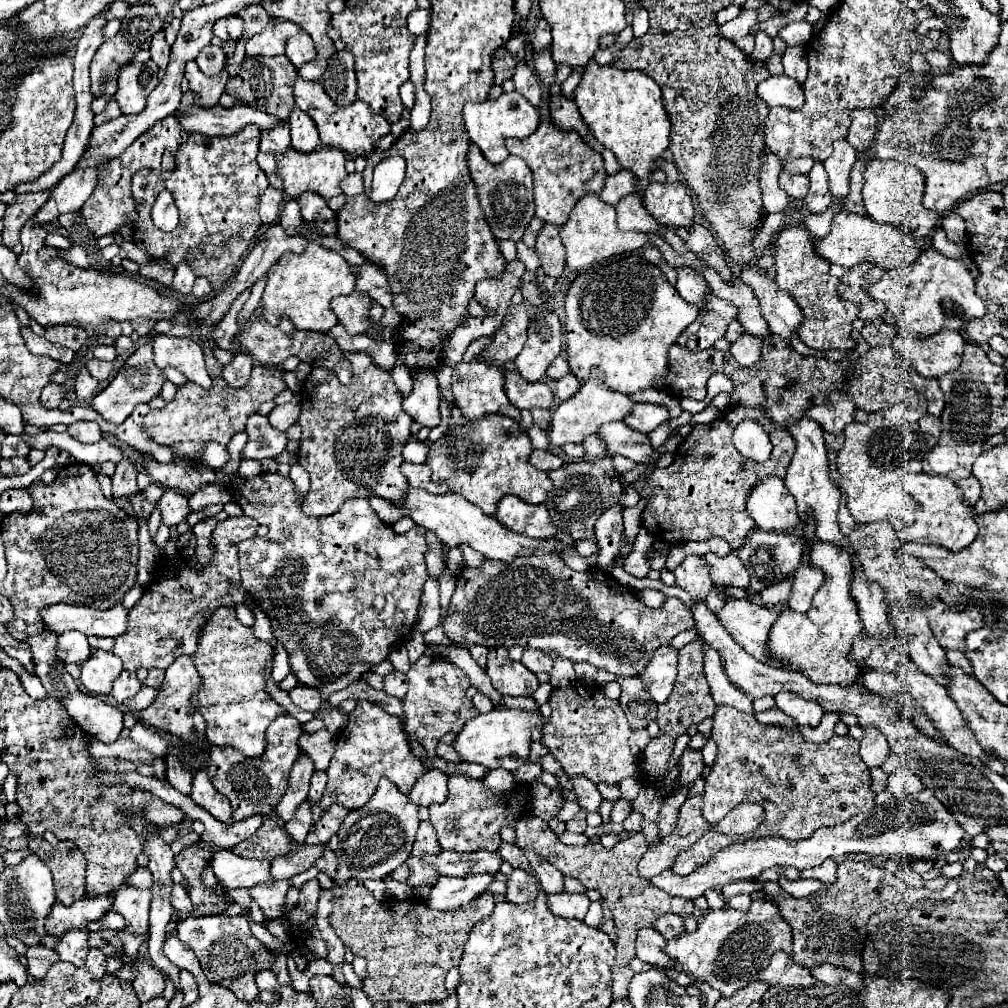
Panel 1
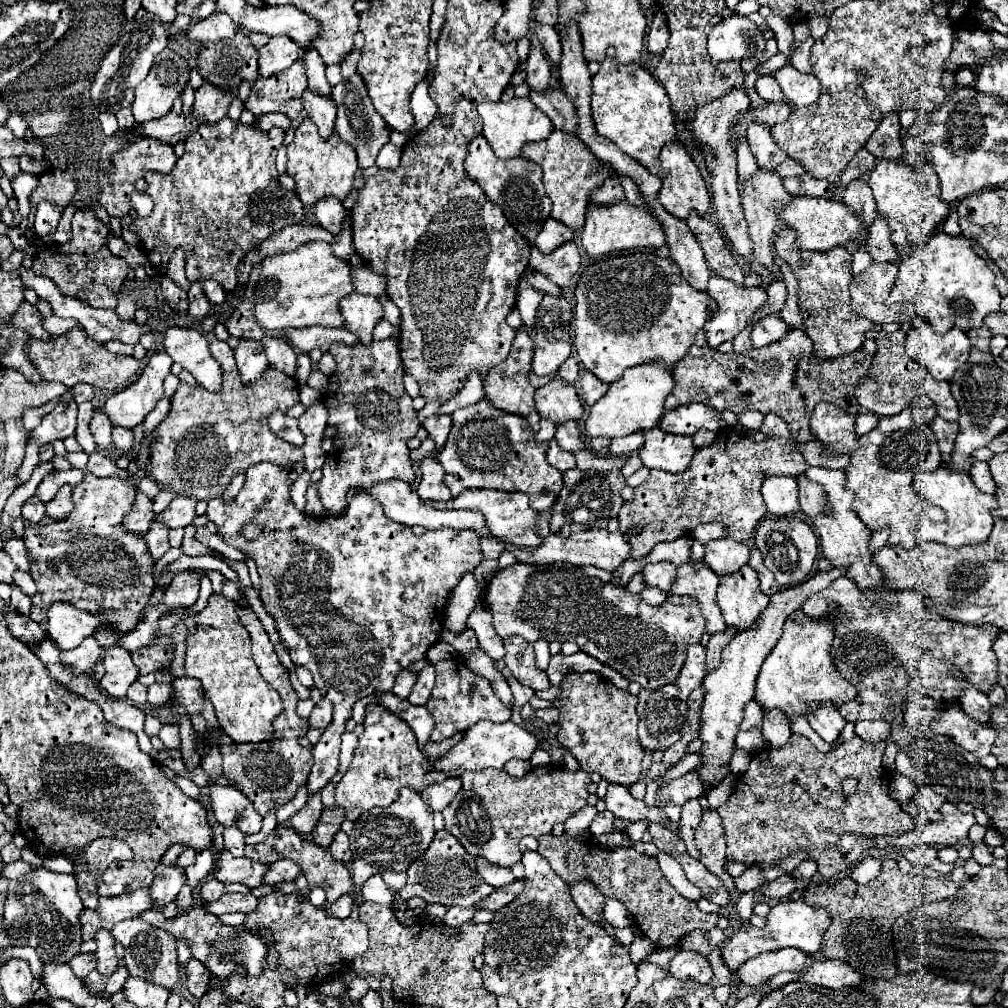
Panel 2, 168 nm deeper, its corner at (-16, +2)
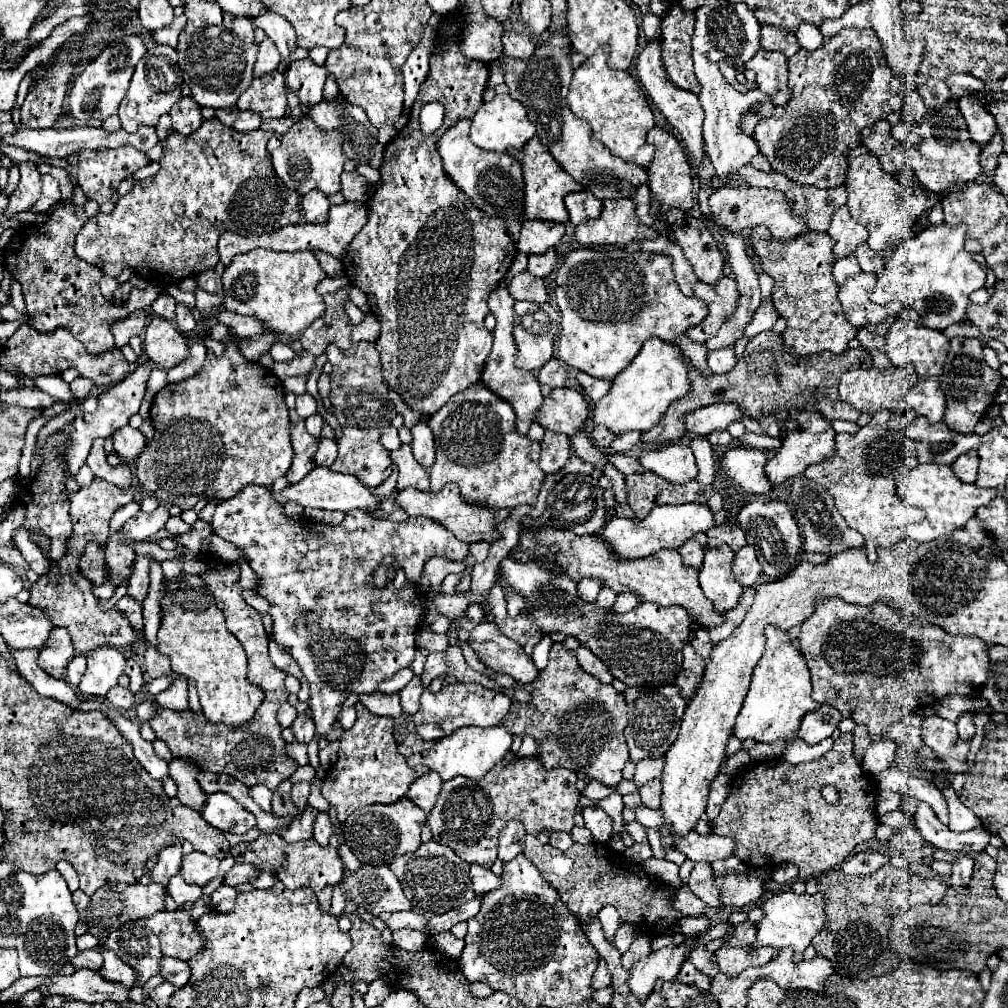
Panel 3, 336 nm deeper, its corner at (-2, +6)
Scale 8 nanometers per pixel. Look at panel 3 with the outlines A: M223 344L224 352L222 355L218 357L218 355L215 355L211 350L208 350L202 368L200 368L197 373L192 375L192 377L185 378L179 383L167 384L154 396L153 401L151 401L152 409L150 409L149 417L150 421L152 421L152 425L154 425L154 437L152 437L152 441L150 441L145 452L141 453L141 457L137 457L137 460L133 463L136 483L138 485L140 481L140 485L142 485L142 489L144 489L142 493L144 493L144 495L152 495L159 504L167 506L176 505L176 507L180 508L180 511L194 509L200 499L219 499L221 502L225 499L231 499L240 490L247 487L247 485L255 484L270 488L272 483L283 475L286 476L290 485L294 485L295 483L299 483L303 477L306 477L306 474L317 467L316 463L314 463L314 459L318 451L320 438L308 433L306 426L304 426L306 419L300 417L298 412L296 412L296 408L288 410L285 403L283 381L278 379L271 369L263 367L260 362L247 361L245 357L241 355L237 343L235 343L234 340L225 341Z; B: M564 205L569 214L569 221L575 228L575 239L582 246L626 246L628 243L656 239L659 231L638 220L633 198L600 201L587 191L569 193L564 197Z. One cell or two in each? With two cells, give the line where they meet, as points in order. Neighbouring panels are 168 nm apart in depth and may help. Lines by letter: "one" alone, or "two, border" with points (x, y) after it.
A: two, border (289, 410), (289, 433), (294, 454), (285, 472), (286, 475)
B: two, border (603, 202), (601, 212), (597, 217), (586, 220), (576, 227)

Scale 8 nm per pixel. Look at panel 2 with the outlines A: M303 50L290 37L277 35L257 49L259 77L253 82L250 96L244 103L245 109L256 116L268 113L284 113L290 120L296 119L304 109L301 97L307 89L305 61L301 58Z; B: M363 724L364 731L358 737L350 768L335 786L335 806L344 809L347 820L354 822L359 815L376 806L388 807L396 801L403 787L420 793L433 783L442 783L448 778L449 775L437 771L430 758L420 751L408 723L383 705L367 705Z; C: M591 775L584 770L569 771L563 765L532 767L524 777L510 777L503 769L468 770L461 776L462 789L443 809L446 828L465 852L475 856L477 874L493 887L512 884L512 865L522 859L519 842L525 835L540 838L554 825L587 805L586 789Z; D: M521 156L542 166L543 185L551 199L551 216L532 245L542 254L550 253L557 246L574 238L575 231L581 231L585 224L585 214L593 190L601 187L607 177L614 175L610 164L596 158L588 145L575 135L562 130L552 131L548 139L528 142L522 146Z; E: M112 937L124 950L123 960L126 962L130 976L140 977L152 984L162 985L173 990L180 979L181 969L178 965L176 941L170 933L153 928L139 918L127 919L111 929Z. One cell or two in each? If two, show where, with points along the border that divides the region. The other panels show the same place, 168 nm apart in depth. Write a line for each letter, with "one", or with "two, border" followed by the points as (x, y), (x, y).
A: two, border (300, 58), (285, 69), (267, 76), (259, 76)
B: one
C: two, border (475, 856), (483, 856), (495, 864), (510, 867)
D: two, border (551, 217), (563, 222), (574, 231)
E: one

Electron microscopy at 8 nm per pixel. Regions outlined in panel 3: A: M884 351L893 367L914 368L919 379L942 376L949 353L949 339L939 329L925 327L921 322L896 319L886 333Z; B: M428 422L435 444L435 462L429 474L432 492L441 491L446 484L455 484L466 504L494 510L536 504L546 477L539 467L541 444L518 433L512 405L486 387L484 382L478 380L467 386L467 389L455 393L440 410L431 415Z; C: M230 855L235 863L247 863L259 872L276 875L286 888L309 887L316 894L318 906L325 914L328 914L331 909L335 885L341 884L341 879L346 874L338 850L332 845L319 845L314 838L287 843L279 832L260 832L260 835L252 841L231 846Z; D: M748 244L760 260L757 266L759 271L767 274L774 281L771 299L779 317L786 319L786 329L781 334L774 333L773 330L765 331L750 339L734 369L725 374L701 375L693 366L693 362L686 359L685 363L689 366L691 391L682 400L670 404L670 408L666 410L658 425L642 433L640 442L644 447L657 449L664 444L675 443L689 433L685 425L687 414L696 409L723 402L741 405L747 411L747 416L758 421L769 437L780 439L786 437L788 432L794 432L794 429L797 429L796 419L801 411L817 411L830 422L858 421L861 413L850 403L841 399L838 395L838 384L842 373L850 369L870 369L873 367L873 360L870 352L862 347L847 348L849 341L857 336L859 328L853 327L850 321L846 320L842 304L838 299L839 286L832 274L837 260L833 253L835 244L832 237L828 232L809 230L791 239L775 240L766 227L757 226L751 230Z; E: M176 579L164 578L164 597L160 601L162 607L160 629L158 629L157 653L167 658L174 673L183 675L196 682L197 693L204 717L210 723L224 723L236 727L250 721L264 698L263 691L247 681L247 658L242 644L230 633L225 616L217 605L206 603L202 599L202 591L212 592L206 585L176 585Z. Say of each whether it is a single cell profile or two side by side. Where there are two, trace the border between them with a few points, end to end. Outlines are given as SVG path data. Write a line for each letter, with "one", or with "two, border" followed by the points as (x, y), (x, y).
A: one
B: one
C: one
D: two, border (781, 334), (783, 348), (794, 355), (822, 350), (839, 354), (847, 349)
E: one

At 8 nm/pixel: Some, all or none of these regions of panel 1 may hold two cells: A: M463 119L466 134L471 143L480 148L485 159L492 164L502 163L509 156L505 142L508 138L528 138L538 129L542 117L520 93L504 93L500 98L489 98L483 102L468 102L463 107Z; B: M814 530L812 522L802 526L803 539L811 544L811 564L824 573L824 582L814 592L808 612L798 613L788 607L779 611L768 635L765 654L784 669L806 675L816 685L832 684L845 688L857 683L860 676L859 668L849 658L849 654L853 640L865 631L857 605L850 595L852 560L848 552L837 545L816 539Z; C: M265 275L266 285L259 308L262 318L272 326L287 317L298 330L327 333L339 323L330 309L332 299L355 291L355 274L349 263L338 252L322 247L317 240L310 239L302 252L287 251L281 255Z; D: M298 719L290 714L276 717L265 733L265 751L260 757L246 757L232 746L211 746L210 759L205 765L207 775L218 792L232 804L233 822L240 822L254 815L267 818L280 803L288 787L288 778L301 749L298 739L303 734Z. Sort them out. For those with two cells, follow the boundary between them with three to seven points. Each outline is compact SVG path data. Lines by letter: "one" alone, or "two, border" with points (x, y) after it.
A: one
B: one
C: one
D: one

